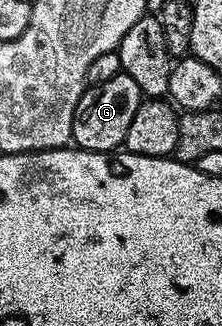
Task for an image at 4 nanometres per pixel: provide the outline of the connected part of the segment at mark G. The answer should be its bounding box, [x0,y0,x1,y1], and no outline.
[71,70,144,153]

